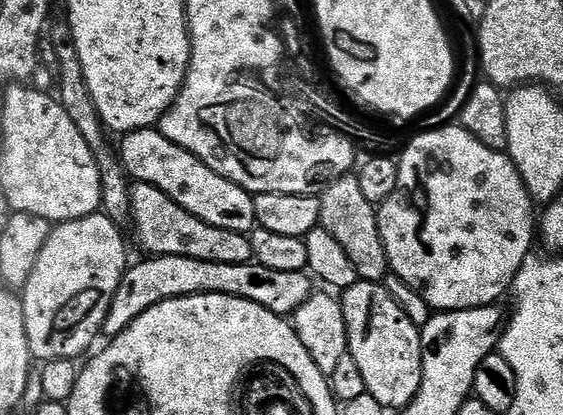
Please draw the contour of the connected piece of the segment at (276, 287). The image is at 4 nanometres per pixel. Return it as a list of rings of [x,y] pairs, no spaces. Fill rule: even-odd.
[[[147,256],[144,262],[128,265],[121,284],[111,301],[109,312],[103,321],[101,331],[104,339],[110,340],[119,335],[137,316],[149,312],[157,304],[174,298],[197,296],[198,294],[224,294],[261,304],[269,312],[284,316],[294,315],[301,304],[313,293],[312,279],[304,272],[276,272],[254,262],[245,264],[213,264],[213,260],[193,260],[189,256]],[[259,277],[263,277],[263,294],[259,294]]]

